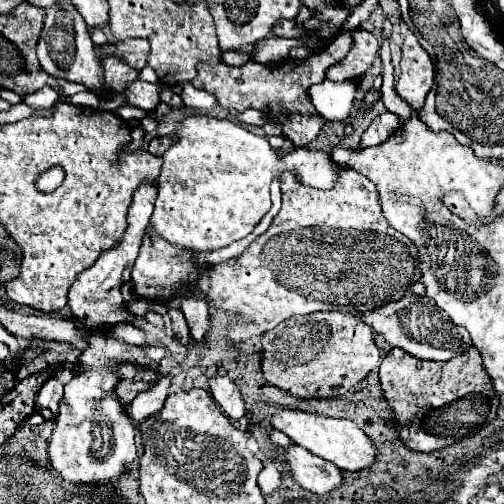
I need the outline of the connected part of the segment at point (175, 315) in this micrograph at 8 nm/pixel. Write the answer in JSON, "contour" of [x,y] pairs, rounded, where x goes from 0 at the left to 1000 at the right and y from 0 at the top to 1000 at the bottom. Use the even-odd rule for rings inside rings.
{"contour":[[[333,607],[333,623],[337,623],[337,631],[341,631],[341,651],[345,651],[345,659],[353,663],[353,675],[361,679],[361,683],[373,683],[377,679],[377,651],[373,651],[373,643],[369,643],[369,631],[365,631],[365,623],[353,615],[353,611],[337,611]]]}

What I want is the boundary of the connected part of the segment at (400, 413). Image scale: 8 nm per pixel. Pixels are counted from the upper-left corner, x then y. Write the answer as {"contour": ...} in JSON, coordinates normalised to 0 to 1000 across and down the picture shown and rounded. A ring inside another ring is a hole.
{"contour":[[[778,690],[754,726],[754,762],[794,841],[794,869],[817,893],[873,893],[948,857],[984,829],[988,790],[944,690],[929,690],[889,718],[825,714],[810,698]],[[929,782],[944,786],[937,802],[897,802]]]}

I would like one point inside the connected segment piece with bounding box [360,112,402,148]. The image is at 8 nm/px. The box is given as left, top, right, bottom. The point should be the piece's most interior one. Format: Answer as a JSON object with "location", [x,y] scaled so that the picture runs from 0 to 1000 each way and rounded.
{"location":[760,250]}

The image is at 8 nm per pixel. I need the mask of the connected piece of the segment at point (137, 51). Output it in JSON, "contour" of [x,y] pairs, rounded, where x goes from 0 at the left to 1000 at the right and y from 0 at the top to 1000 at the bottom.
{"contour":[[[250,79],[250,83],[218,83],[194,91],[194,115],[206,119],[214,111],[230,111],[246,127],[254,127],[266,139],[282,139],[290,131],[290,103],[298,99],[298,87],[290,79]]]}

